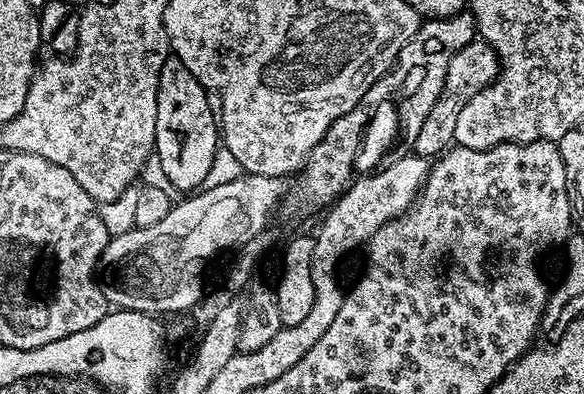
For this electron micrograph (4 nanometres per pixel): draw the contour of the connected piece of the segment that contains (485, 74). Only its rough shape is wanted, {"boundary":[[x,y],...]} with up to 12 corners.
{"boundary":[[474,38],[447,70],[412,151],[436,158],[455,141],[463,106],[501,70],[495,50]]}

